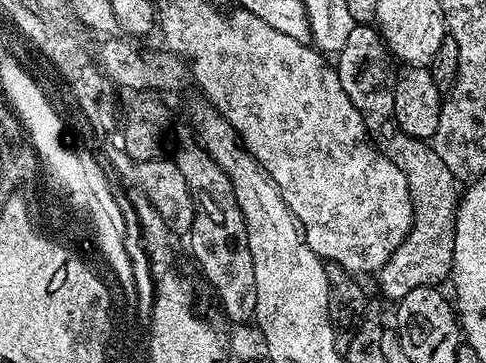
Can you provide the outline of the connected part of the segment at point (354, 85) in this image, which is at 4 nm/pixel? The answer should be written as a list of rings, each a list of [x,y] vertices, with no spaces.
[[[354,24],[346,44],[335,57],[334,67],[346,90],[346,98],[354,102],[354,110],[362,114],[367,139],[375,144],[382,156],[390,158],[402,174],[406,174],[406,186],[412,203],[412,229],[406,234],[402,246],[381,266],[378,273],[380,292],[392,302],[399,302],[410,290],[418,287],[443,285],[452,275],[454,254],[454,230],[456,229],[456,206],[458,181],[438,158],[431,143],[415,140],[413,136],[396,129],[394,114],[394,86],[396,72],[393,57],[388,51],[379,31],[372,24]]]

